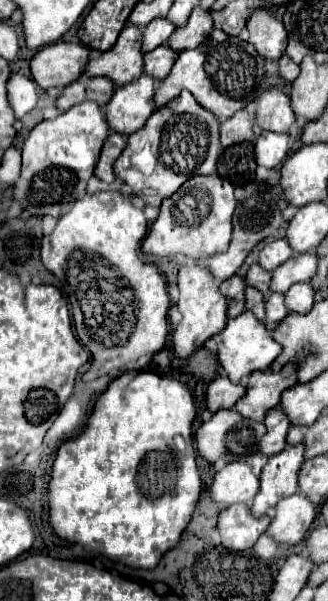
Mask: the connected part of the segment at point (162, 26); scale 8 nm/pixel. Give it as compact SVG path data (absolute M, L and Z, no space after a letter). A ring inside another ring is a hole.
M156 18L144 28L144 52L154 50L160 44L166 44L170 34L176 30L176 26L168 18Z

